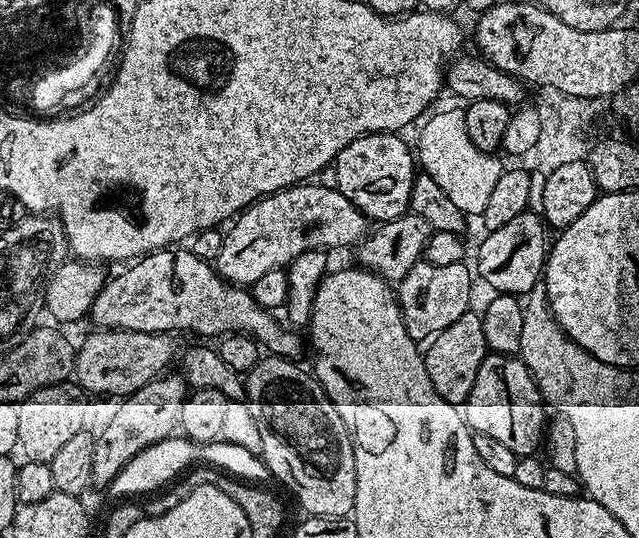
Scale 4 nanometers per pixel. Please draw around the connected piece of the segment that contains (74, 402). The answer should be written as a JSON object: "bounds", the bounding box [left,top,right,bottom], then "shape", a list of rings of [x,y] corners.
{"bounds":[16,383,87,464],"shape":[[[77,383],[53,384],[42,388],[29,396],[27,400],[18,401],[19,416],[16,418],[18,448],[26,460],[35,460],[49,464],[74,435],[80,434],[86,427],[87,393]]]}

